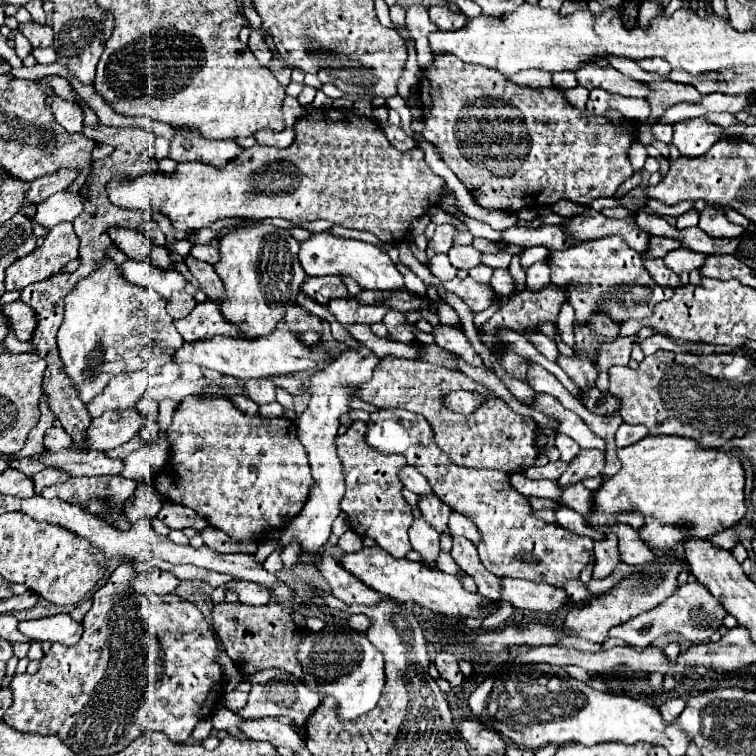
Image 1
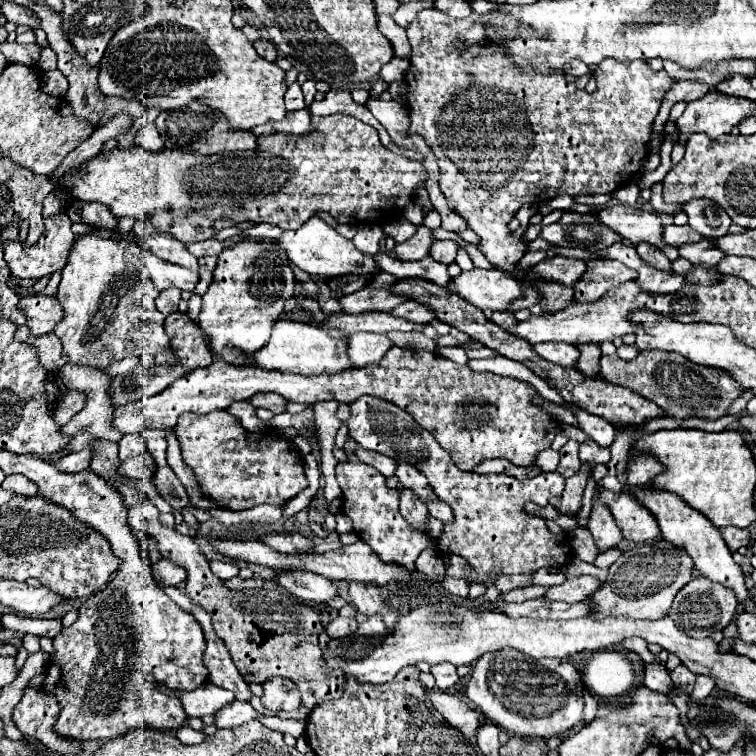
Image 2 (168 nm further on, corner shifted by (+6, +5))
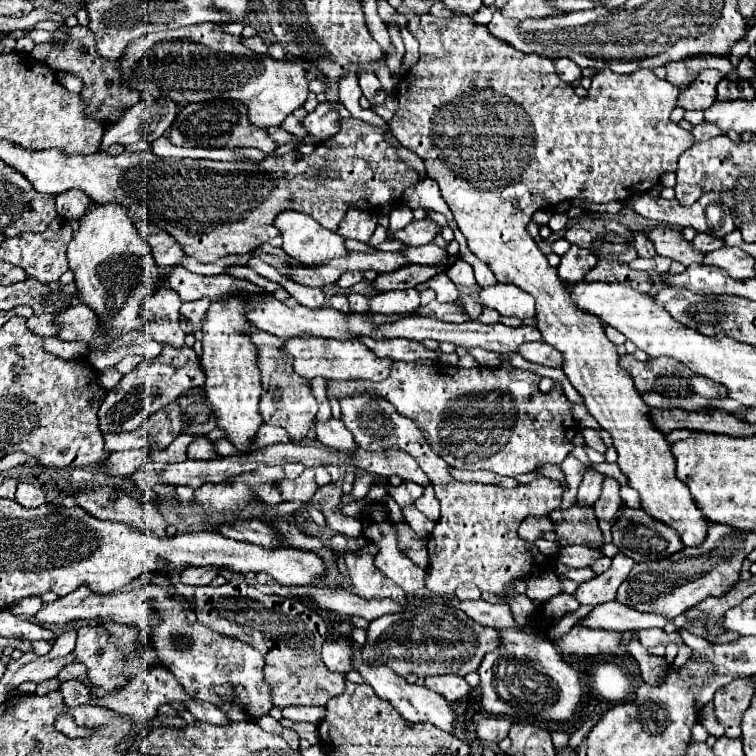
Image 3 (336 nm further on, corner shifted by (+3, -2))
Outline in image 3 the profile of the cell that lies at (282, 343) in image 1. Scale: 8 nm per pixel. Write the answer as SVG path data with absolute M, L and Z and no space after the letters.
M287 338L281 352L289 354L293 358L293 370L313 380L317 376L325 380L371 380L381 382L387 378L391 360L377 358L361 340L355 342L341 342L341 340L327 340L327 338Z

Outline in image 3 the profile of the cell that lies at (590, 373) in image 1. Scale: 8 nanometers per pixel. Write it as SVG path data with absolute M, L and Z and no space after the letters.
M529 342L527 346L523 346L523 350L519 350L519 354L525 360L541 364L541 366L561 368L561 364L563 364L563 354L559 354L559 350L555 350L553 346L545 344L545 342Z

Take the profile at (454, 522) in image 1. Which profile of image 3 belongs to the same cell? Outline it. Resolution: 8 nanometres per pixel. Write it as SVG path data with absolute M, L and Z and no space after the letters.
M431 486L425 488L423 496L415 502L415 506L417 506L417 510L421 510L429 520L433 520L433 522L439 520L439 500L435 498Z

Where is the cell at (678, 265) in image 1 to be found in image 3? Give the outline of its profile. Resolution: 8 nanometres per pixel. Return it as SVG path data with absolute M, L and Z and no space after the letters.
M719 248L707 252L703 262L725 270L731 278L755 278L755 258L741 248Z

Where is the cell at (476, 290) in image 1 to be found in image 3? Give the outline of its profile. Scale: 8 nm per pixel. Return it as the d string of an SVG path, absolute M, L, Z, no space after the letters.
M497 282L493 286L479 286L477 302L497 310L501 316L515 316L521 320L535 316L535 300L515 284Z

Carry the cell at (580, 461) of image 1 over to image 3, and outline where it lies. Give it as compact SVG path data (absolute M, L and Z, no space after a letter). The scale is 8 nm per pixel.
M573 504L567 510L549 514L549 518L555 524L555 532L559 536L561 546L567 546L567 544L601 546L597 518L595 518L595 512L591 506Z

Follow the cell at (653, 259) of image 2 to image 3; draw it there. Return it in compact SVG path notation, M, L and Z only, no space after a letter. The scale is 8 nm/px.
M635 234L635 250L639 258L653 258L657 256L657 250L653 248L653 242L647 240L643 234Z

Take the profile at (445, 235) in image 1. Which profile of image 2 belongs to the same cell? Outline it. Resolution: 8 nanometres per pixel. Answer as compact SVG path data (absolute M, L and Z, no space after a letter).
M420 225L416 235L410 237L408 241L404 241L404 243L396 243L392 253L400 261L420 261L428 255L428 249L430 249L432 243L434 243L434 239L430 237L430 229Z

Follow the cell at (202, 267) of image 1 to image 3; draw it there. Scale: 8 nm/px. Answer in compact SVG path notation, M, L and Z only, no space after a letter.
M139 222L135 224L135 228L147 240L151 254L159 266L175 266L187 258L179 242L175 242L175 238L171 238L171 234L167 234L165 230L159 230L149 222Z

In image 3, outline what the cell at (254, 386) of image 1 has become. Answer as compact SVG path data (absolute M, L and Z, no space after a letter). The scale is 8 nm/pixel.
M255 326L251 328L251 332L253 332L251 338L255 340L255 346L259 348L259 370L261 370L261 384L263 384L259 410L261 410L263 422L283 426L291 434L291 440L301 440L307 436L309 424L317 414L317 402L311 394L309 382L305 378L299 378L295 372L291 372L291 362L283 358L283 352L279 352L279 346L283 344L281 338L261 332Z

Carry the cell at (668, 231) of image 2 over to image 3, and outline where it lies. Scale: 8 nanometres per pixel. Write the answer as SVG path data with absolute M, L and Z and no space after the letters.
M697 234L691 242L691 246L699 252L711 252L711 250L717 250L723 246L723 240L717 240L715 236L709 236L709 234Z

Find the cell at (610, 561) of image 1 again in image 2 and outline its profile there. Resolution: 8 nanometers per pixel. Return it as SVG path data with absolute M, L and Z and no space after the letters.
M594 499L594 505L592 505L588 531L594 535L594 543L598 545L600 551L612 549L622 541L622 533L616 527L616 521L614 521L612 513L598 499Z

